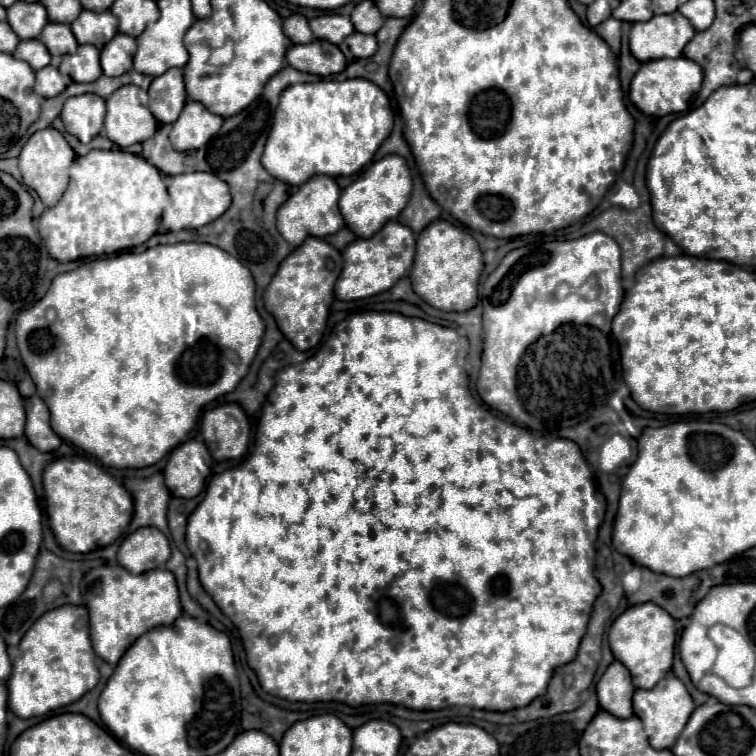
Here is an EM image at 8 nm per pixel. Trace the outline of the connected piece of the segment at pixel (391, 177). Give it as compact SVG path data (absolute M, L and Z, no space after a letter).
M386 155L380 161L374 161L366 171L362 171L354 183L350 183L338 201L346 225L358 237L372 237L386 221L396 219L406 207L412 195L412 177L406 165L406 159L400 155Z

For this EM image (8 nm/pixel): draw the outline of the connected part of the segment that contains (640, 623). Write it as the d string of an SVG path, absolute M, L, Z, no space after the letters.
M656 603L632 605L612 623L608 641L614 657L630 671L634 687L652 689L672 669L676 645L676 621L672 619L672 615L668 615L668 611L656 607Z

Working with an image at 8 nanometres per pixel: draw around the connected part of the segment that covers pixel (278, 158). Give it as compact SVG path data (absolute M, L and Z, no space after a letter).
M366 79L290 85L280 95L280 103L276 107L274 123L262 155L262 165L272 177L288 185L302 185L312 175L330 175L330 177L354 175L372 161L376 149L392 133L392 125L394 125L394 115L386 93Z

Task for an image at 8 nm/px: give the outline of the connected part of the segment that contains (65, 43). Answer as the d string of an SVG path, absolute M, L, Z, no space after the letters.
M48 23L44 27L44 31L40 33L40 41L48 47L48 51L54 57L74 53L78 47L76 37L72 35L70 25L66 25L66 23Z

